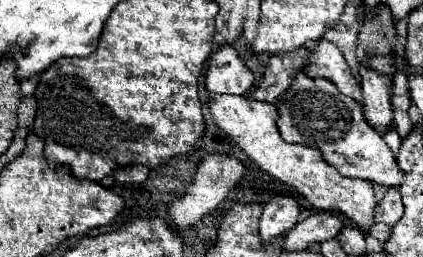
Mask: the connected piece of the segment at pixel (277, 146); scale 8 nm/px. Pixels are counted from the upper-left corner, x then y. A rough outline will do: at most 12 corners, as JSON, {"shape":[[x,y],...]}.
{"shape":[[218,94],[210,114],[264,172],[362,228],[372,182],[282,140],[270,102]]}

